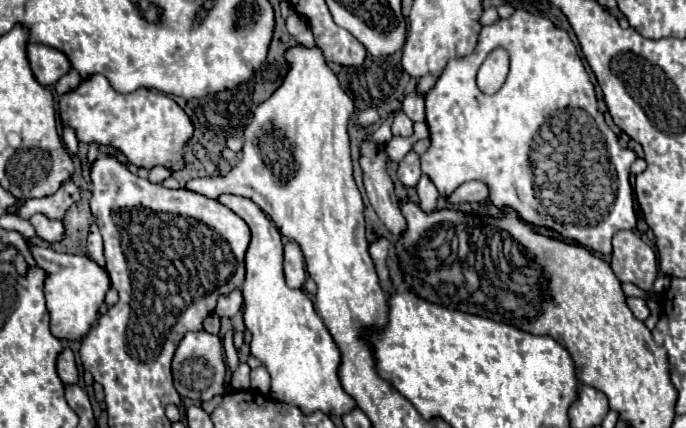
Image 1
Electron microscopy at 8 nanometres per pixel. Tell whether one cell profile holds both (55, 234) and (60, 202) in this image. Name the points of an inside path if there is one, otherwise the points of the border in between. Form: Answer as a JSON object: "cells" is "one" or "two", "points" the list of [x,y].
{"cells":"two","points":[[29,219],[30,216],[33,216],[37,213],[45,214],[48,218],[54,220],[64,219]]}

